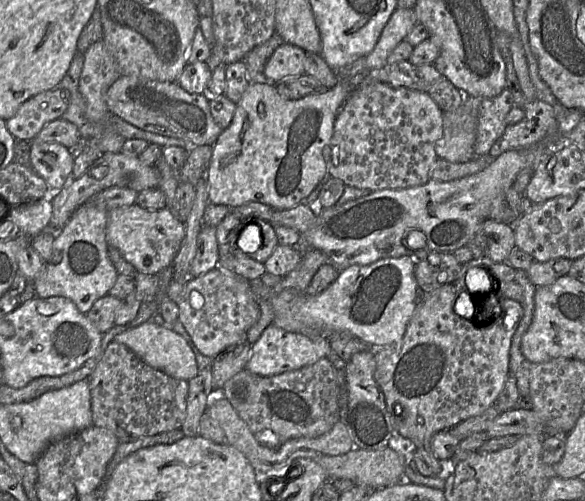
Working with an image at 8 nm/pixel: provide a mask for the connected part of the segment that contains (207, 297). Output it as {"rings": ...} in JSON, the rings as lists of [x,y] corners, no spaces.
{"rings":[[[218,265],[203,275],[190,278],[179,296],[178,320],[200,353],[212,359],[229,346],[244,341],[259,315],[259,301],[249,282]]]}

